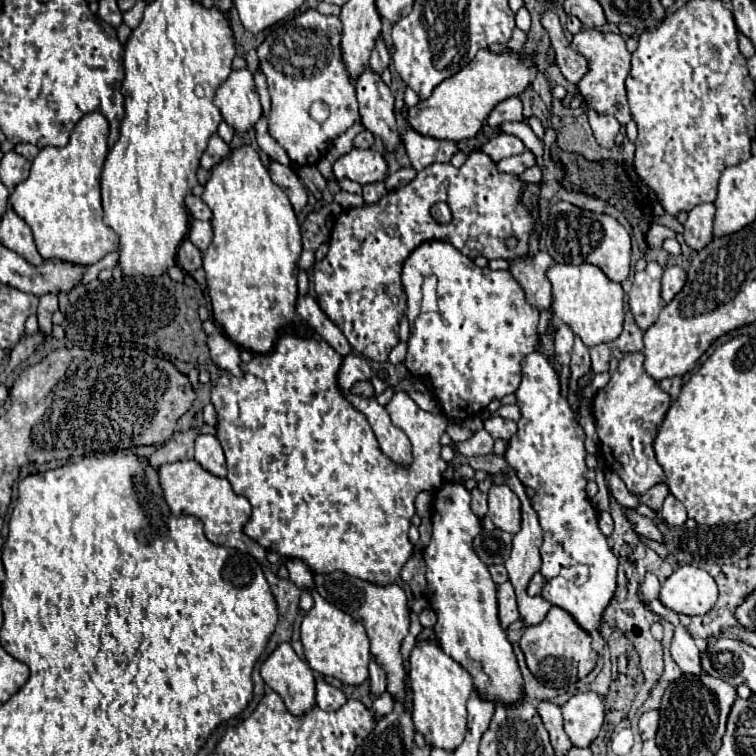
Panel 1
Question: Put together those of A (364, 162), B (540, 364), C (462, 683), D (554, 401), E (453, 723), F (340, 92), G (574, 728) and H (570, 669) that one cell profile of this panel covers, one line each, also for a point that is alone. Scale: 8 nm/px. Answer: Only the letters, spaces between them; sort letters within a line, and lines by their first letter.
A
B D
C E
F
G
H

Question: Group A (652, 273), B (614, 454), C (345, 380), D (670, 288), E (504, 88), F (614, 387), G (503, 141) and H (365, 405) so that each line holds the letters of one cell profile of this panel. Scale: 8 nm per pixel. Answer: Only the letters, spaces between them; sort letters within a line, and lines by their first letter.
A
B F
C
D
E
G
H

